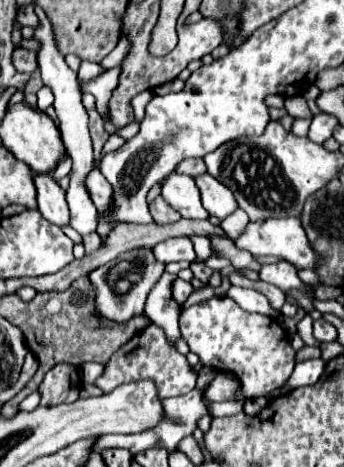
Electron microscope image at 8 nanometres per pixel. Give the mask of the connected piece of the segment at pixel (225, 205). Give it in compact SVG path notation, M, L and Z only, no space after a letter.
M209 173L199 175L195 179L197 179L197 185L201 189L203 207L209 211L209 215L225 219L239 207L233 193L231 193L231 189L227 189L223 183L213 179Z

